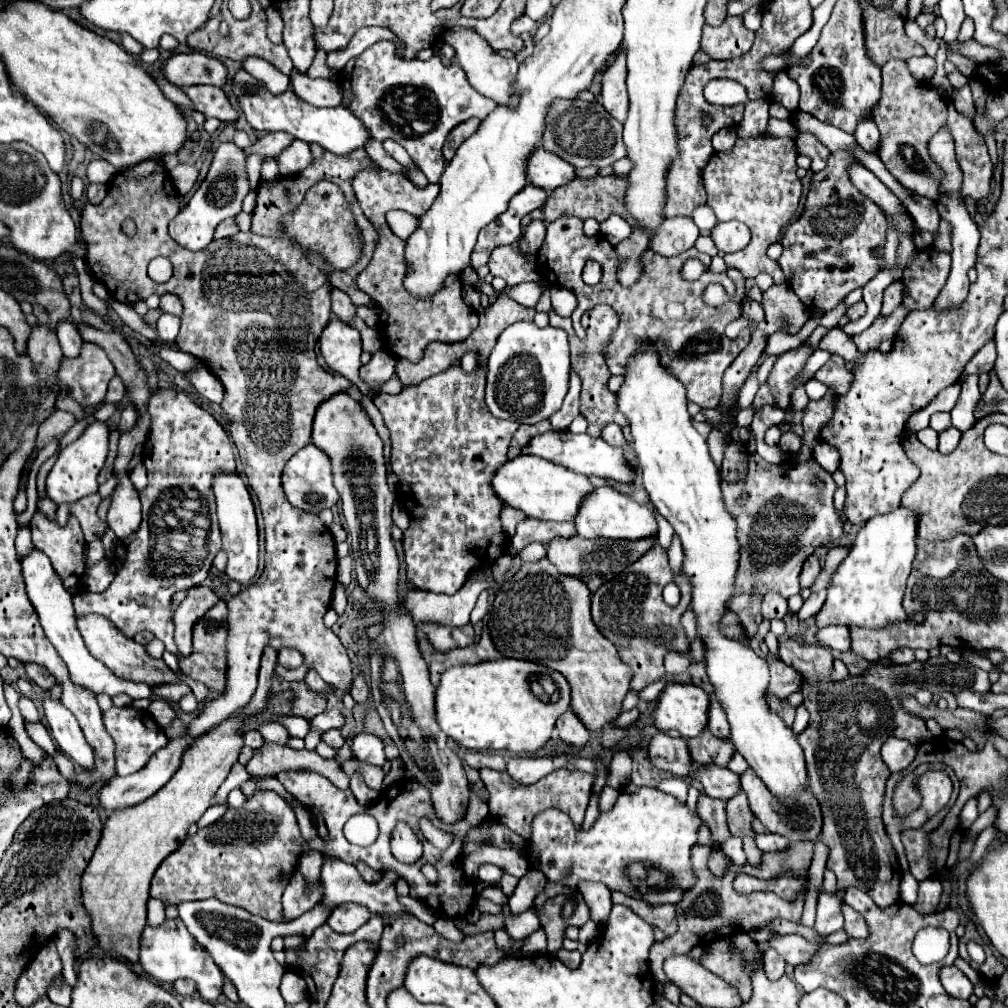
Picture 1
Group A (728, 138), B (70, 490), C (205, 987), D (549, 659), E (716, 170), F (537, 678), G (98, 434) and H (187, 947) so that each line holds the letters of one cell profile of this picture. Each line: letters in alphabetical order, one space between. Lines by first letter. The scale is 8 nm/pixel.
A
B G
C H
D
E
F

